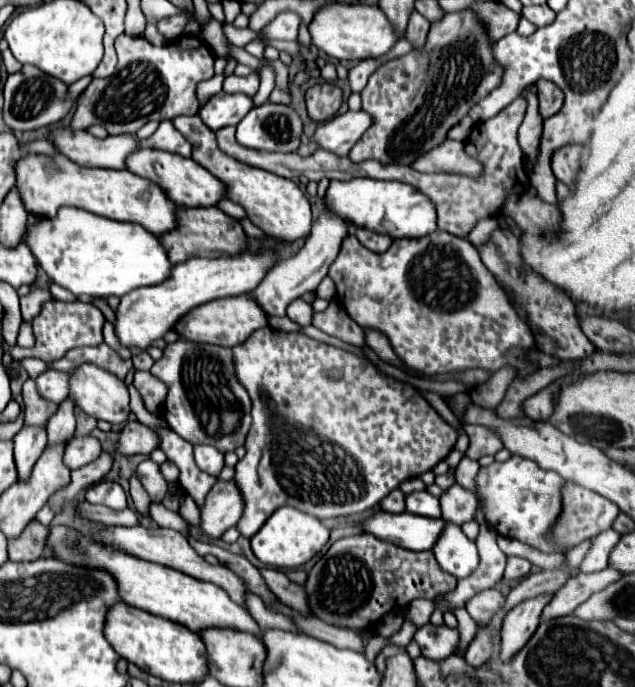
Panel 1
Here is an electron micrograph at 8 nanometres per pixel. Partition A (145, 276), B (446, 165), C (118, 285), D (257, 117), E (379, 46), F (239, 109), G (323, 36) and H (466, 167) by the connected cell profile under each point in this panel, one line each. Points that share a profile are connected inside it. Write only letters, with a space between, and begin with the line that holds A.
A C
B H
D
E G
F

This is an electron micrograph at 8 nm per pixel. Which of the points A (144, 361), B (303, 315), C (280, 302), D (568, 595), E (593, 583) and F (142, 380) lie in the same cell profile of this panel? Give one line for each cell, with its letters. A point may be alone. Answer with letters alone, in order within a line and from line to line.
A
B
C
D E
F

